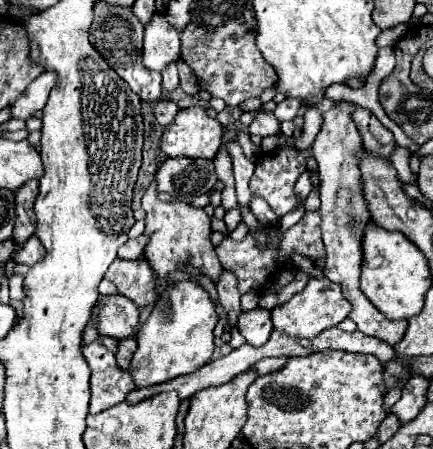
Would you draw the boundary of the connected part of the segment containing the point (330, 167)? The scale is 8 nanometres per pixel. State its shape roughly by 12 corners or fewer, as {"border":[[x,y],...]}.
{"border":[[352,104],[324,112],[320,172],[324,276],[342,286],[358,330],[398,344],[360,292],[370,220]]}

